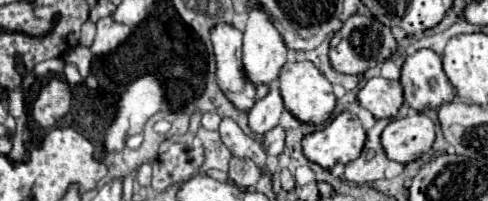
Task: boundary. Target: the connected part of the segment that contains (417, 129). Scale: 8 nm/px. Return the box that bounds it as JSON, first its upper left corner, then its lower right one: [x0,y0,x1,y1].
[380,112,434,164]

